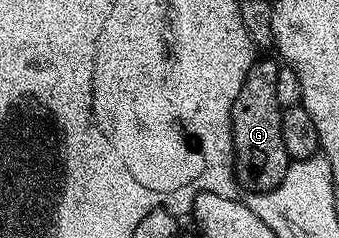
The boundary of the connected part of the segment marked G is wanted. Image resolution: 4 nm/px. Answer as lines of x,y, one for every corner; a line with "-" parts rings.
275,57
253,61
250,72
242,84
242,92
238,92
238,100
234,100
232,109
232,152
237,179
244,182
252,192
272,190
282,184
286,176
290,159
286,152
286,144
282,140
282,107
278,104
278,96
274,92
274,80
278,76
281,63

